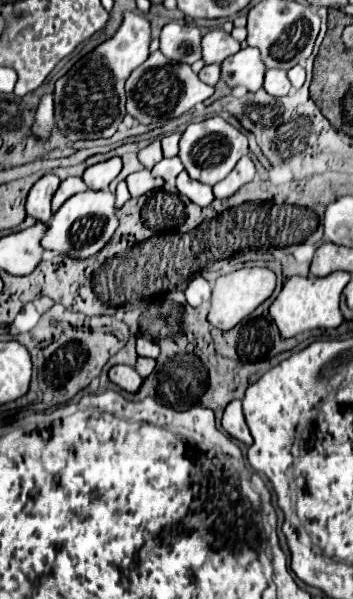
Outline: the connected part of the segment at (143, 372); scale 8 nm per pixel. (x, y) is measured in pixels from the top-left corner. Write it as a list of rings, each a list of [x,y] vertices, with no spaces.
[[[138,357],[138,363],[136,363],[136,371],[140,373],[142,379],[146,379],[152,371],[156,369],[156,359],[148,359],[148,357]]]

